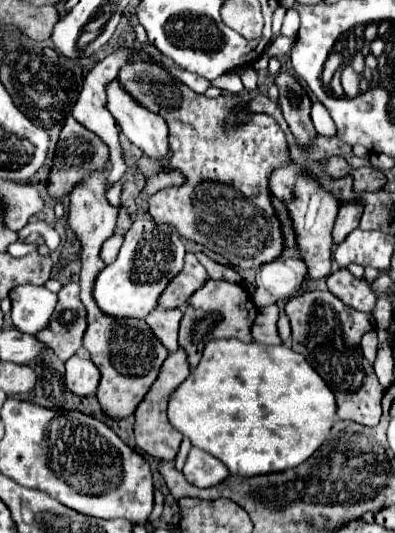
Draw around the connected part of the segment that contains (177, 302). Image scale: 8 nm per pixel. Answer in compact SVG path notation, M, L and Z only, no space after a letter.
M192 252L184 258L184 268L180 274L176 274L170 284L164 288L164 292L158 298L158 308L186 308L186 302L202 282L208 280L208 274L204 266L196 260Z

